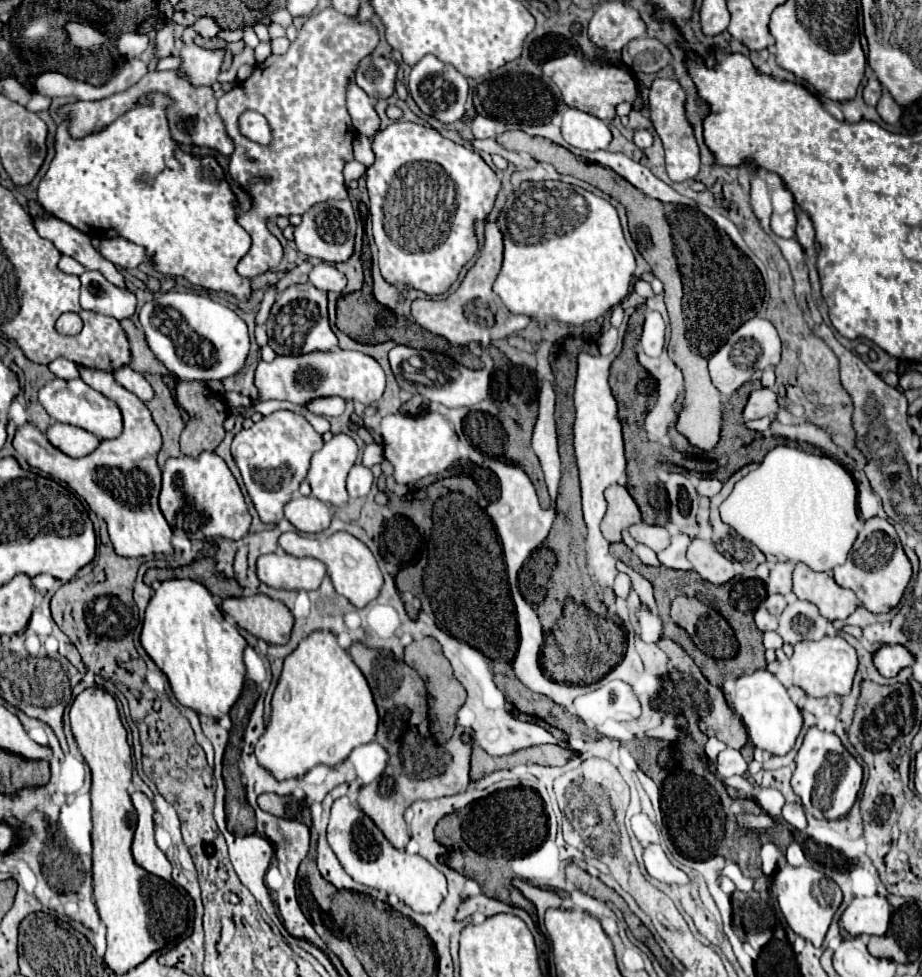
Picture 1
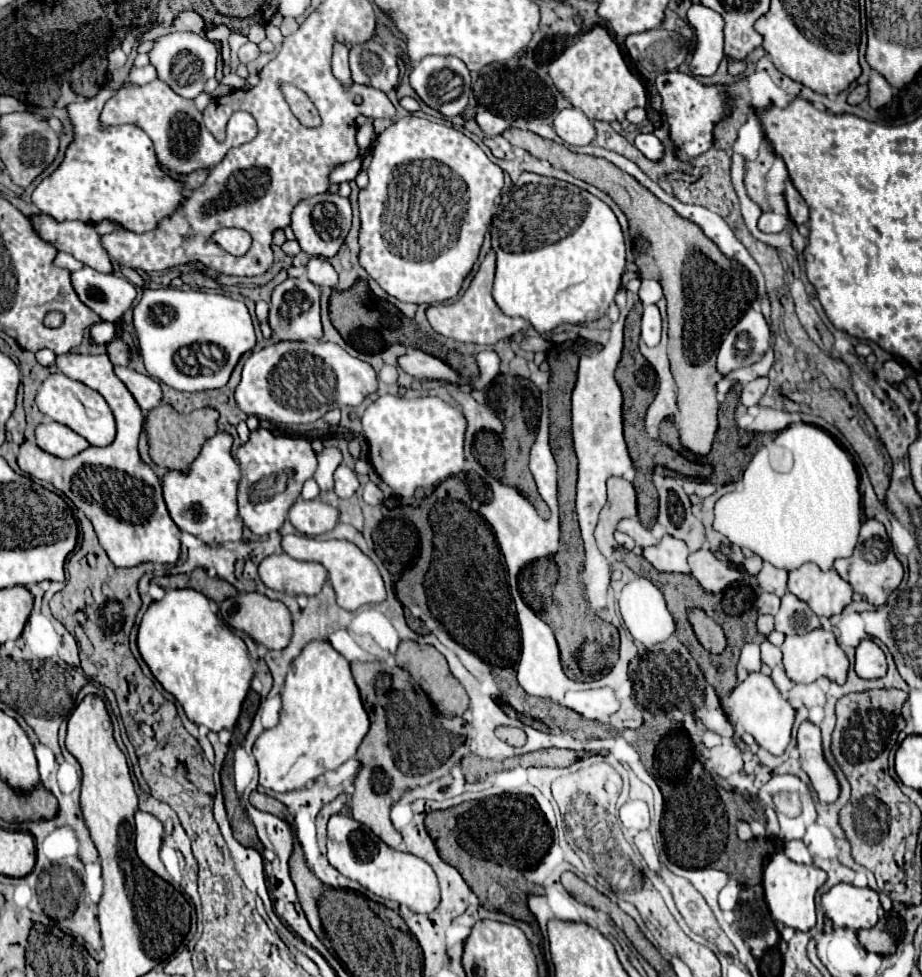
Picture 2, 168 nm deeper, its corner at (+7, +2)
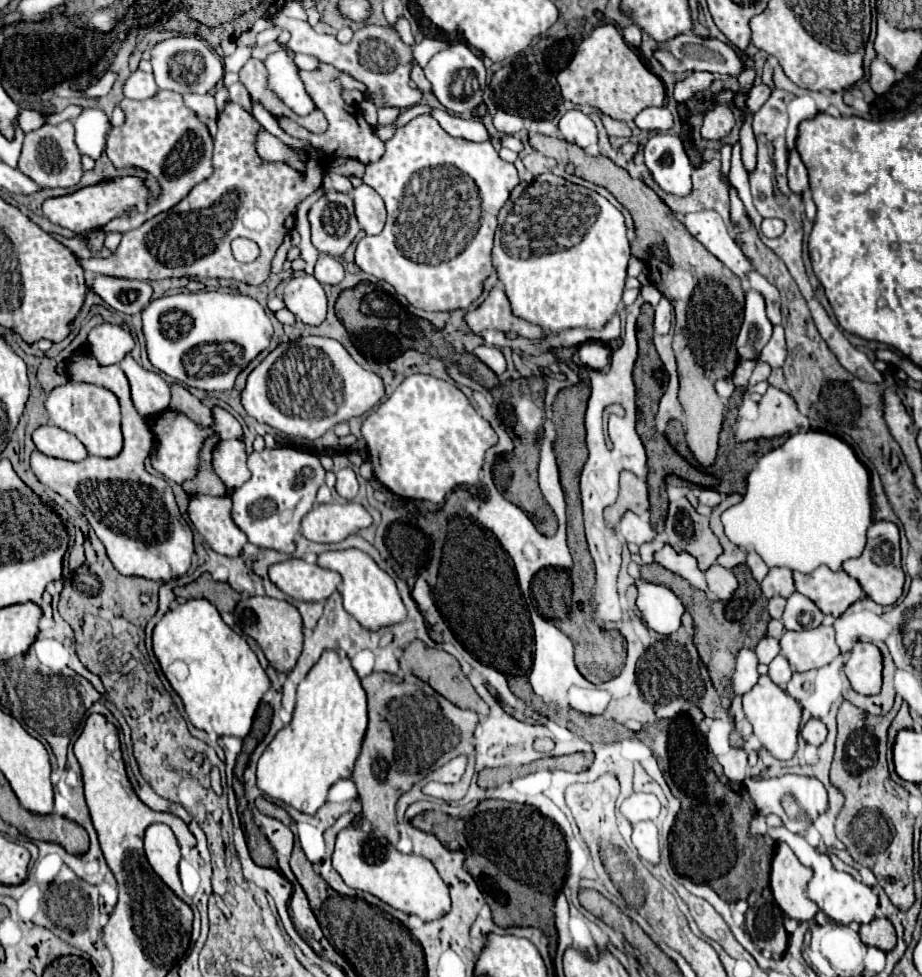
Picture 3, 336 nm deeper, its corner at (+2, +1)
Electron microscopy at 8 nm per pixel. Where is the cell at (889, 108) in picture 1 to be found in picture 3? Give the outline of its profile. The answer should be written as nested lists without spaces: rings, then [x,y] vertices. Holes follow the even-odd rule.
[[[876,58],[874,62],[872,62],[872,66],[870,66],[870,86],[872,86],[872,90],[878,94],[878,96],[882,96],[882,94],[886,94],[892,86],[894,86],[894,82],[896,82],[896,72],[892,70],[892,66],[888,64],[888,62],[884,62],[882,58]]]

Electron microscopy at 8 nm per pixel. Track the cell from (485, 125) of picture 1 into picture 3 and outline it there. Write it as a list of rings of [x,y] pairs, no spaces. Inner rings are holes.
[[[502,110],[492,116],[492,122],[494,122],[494,128],[504,134],[516,134],[518,130],[522,130],[522,118],[506,114]]]

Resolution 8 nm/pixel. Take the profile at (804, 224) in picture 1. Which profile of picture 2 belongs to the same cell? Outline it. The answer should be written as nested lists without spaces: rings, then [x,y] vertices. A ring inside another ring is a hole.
[[[791,179],[785,181],[785,201],[787,201],[787,213],[795,221],[795,225],[801,225],[801,223],[809,221],[807,203],[803,201],[801,193],[795,189],[795,185],[791,183]]]

